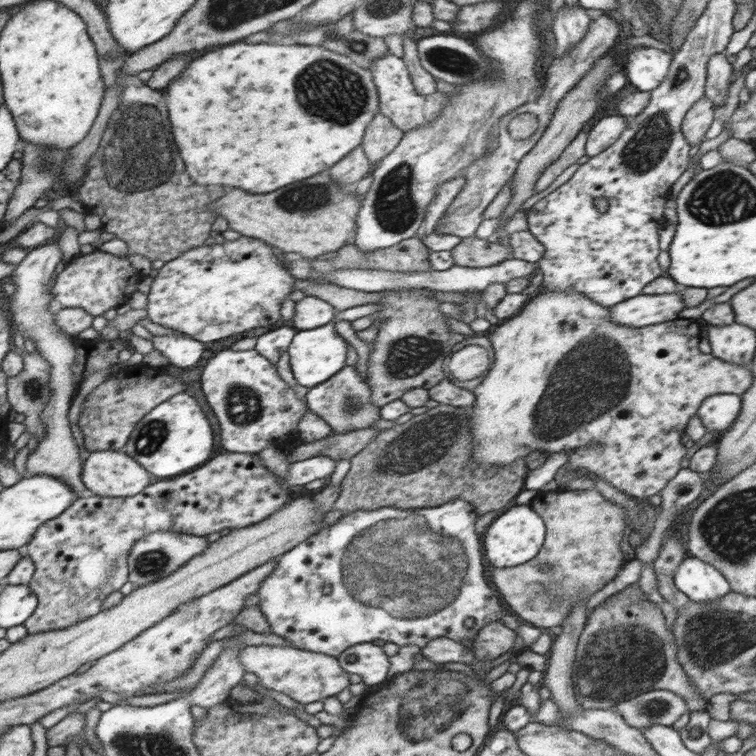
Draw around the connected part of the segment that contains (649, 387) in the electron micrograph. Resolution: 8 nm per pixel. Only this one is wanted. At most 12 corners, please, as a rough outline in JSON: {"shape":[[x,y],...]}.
{"shape":[[540,287],[486,333],[471,461],[566,451],[635,500],[750,387],[695,319]]}

